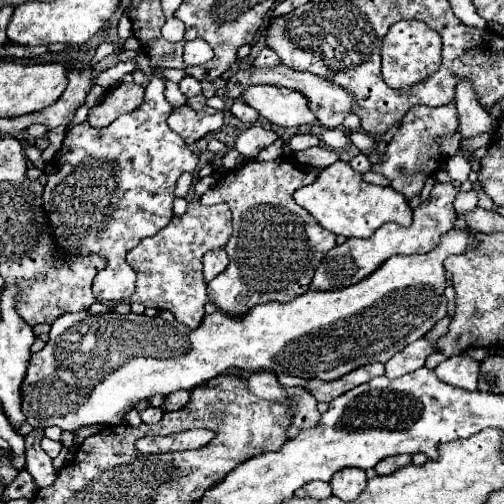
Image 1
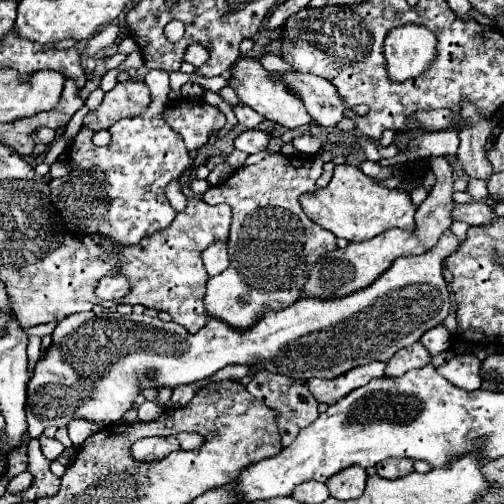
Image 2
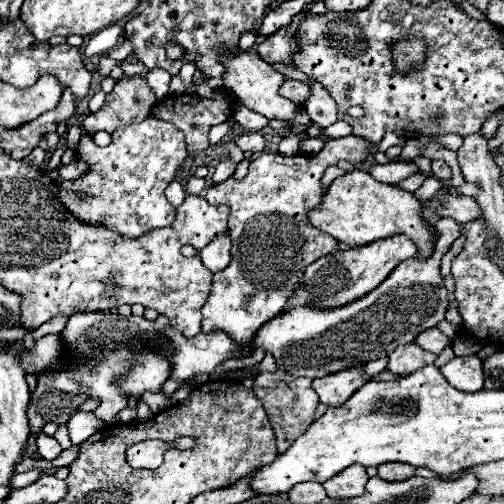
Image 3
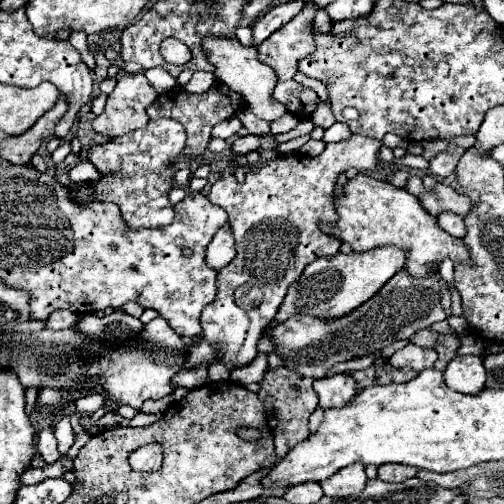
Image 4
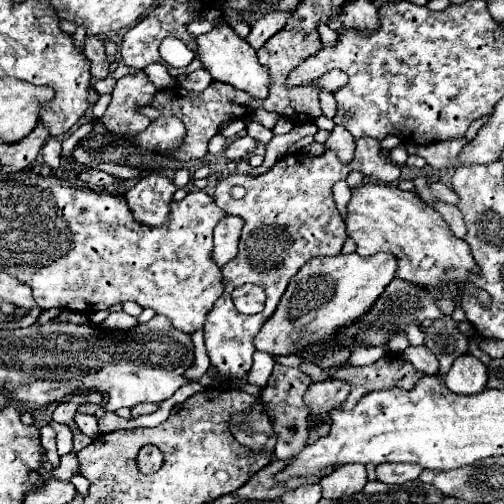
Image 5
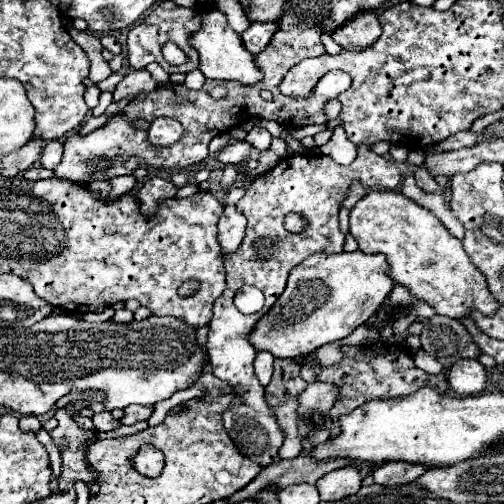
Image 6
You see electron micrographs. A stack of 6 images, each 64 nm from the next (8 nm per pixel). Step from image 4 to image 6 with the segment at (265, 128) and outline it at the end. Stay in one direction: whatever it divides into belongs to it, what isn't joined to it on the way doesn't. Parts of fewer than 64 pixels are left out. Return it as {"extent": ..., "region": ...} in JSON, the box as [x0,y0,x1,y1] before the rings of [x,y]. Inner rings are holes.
{"extent":[244,126,272,150],"region":[[[254,126],[248,134],[246,134],[246,138],[244,138],[248,144],[252,144],[256,150],[268,150],[270,148],[270,144],[272,144],[272,136],[268,134],[268,130],[264,130],[264,128],[260,128],[260,126]]]}

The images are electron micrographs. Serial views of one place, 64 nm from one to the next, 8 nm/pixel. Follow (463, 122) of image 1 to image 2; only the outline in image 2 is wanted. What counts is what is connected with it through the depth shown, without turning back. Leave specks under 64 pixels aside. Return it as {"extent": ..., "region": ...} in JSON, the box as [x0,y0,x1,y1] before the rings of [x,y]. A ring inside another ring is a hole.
{"extent":[458,104,494,180],"region":[[[464,104],[462,116],[468,124],[460,130],[458,162],[470,178],[488,180],[492,176],[492,164],[486,158],[486,140],[490,138],[494,124],[492,120],[484,120],[470,104]]]}

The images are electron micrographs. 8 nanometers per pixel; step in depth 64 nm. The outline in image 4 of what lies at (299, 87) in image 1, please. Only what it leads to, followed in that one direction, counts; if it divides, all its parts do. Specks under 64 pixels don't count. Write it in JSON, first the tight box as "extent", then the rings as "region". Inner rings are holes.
{"extent":[312,102,336,128],"region":[[[320,102],[318,104],[318,108],[316,108],[316,112],[312,114],[312,122],[316,124],[316,126],[320,126],[320,128],[330,128],[336,120],[334,120],[334,114],[332,114],[332,110],[330,110],[330,104],[328,102]]]}

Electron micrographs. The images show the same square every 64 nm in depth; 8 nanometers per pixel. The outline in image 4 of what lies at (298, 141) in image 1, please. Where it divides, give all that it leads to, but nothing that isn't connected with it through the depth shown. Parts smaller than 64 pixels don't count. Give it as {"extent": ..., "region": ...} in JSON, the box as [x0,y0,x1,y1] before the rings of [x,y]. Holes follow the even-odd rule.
{"extent":[302,140,326,156],"region":[[[310,140],[310,142],[306,142],[304,146],[302,146],[302,154],[306,154],[306,156],[318,156],[318,154],[322,154],[324,152],[324,148],[326,148],[326,144],[322,142],[322,140]]]}

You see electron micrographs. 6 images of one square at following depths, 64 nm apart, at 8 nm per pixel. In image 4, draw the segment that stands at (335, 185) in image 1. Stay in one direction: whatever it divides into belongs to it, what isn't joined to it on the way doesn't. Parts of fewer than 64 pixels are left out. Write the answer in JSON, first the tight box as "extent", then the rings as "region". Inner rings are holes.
{"extent":[328,174,470,276],"region":[[[358,174],[356,178],[346,182],[344,194],[346,196],[340,196],[340,198],[334,200],[340,220],[338,220],[336,228],[328,228],[328,232],[332,232],[342,242],[348,242],[354,252],[368,252],[368,250],[374,250],[374,248],[380,248],[380,246],[394,244],[394,246],[408,252],[404,270],[410,276],[428,276],[432,270],[438,270],[442,260],[446,260],[446,258],[450,258],[454,264],[470,264],[468,246],[460,238],[452,238],[446,230],[442,230],[436,222],[436,216],[426,212],[422,208],[420,200],[416,196],[412,196],[410,192],[406,192],[402,188],[396,188],[386,180],[376,180],[376,178],[370,178],[366,174]]]}

